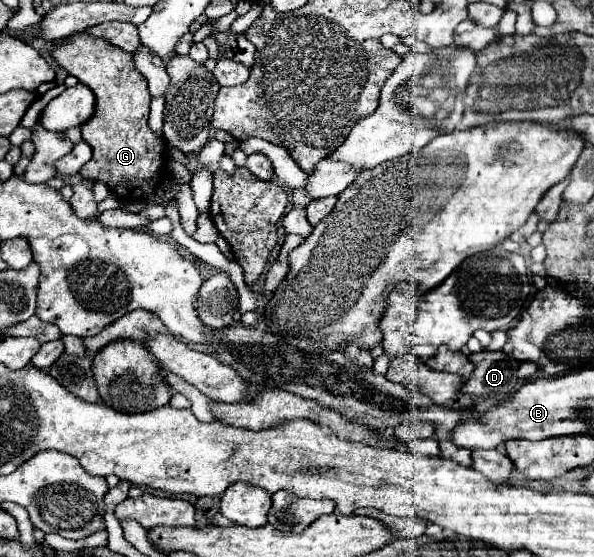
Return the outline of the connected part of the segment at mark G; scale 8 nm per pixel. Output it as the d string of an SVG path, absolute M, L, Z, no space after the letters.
M82 31L56 43L52 57L82 85L90 87L96 97L96 113L82 125L82 139L94 149L94 157L80 169L80 175L88 181L102 181L122 203L152 199L158 187L170 179L166 175L168 143L148 127L152 97L146 79L134 69L132 55Z

